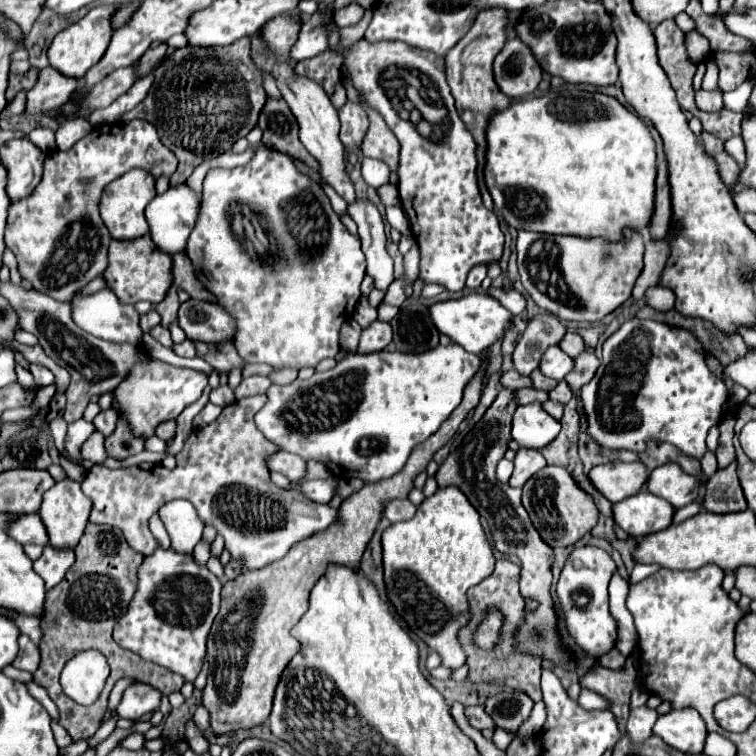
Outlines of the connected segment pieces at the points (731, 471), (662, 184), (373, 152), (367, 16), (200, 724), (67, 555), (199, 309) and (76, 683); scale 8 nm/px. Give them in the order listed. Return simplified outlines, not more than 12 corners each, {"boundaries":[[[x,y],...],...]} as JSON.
{"boundaries":[[[736,462],[720,468],[706,484],[704,508],[740,512],[746,500]],[[658,148],[656,214],[650,238],[664,238],[672,222],[668,162]],[[368,106],[370,132],[366,134],[364,156],[398,168],[398,142],[392,132]],[[373,7],[358,24],[340,29],[342,50],[363,38]],[[202,704],[194,712],[194,722],[205,731],[210,726],[210,712]],[[44,546],[34,562],[48,588],[76,562],[74,548]],[[186,300],[178,324],[194,342],[234,336],[228,312]],[[98,650],[76,654],[62,670],[66,696],[96,702],[108,678]]]}

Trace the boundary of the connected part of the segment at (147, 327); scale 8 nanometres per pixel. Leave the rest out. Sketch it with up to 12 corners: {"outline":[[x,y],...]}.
{"outline":[[154,310],[140,316],[140,327],[148,333],[160,322]]}

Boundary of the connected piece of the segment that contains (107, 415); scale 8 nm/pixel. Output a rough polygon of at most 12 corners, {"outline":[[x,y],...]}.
{"outline":[[114,408],[100,410],[94,426],[112,434],[118,414]]}

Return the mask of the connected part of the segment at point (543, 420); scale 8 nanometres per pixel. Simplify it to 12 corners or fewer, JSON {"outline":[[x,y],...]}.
{"outline":[[540,402],[518,406],[512,438],[542,448],[560,432],[560,422]]}

